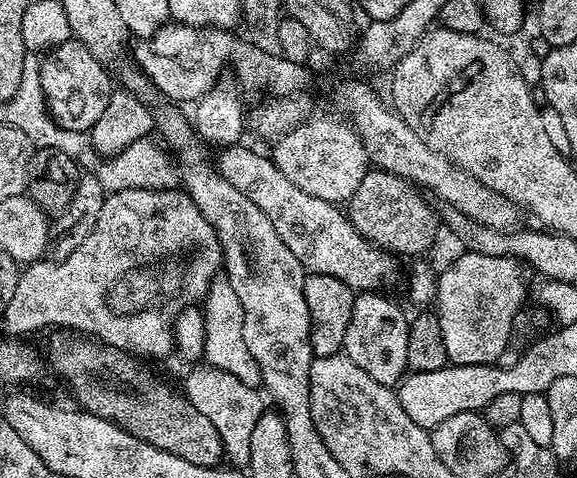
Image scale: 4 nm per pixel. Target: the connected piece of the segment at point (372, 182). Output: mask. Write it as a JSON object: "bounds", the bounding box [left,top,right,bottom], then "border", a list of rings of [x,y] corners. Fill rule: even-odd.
{"bounds":[346,168,442,256],"border":[[[372,168],[362,176],[362,184],[358,184],[358,188],[353,192],[346,206],[346,213],[357,232],[372,245],[396,256],[401,256],[400,254],[424,256],[428,249],[429,253],[436,246],[436,233],[442,225],[442,218],[436,215],[435,208],[419,193],[421,191],[407,179],[400,178],[388,171]]]}

